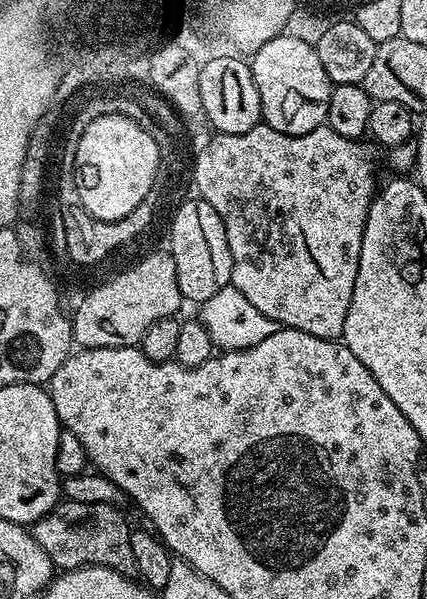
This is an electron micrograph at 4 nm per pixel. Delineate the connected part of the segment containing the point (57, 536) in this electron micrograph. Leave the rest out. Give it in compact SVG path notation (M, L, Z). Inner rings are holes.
M63 499L51 512L33 524L32 531L40 550L48 554L55 569L84 568L87 564L104 566L133 577L136 558L132 558L132 525L126 521L123 509L116 504L93 504Z

